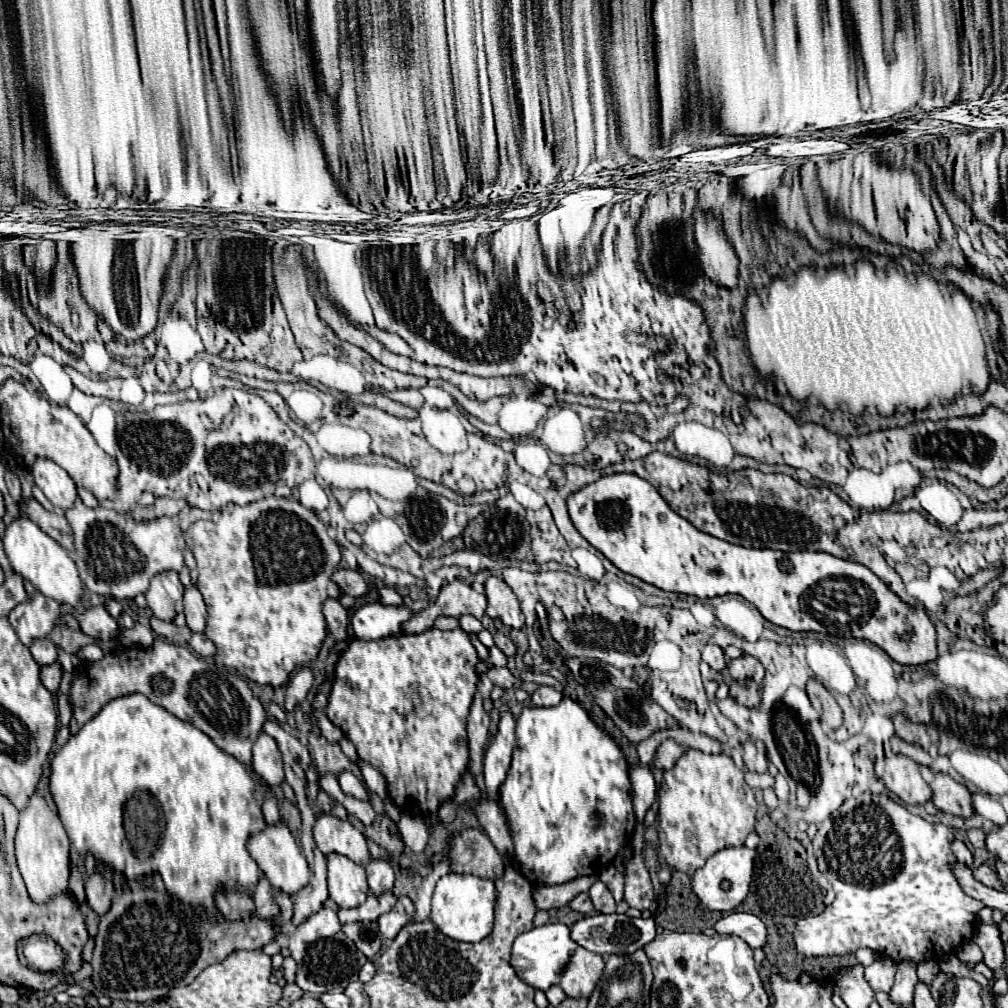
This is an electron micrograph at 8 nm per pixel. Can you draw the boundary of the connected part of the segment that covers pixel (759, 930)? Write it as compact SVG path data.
M732 912L716 922L718 934L736 934L740 936L750 948L762 948L766 944L766 926L764 922L746 912Z

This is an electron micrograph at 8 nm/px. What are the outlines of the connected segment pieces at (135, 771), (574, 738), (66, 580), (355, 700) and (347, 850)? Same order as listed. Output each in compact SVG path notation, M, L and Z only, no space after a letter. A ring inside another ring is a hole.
M130 694L130 696L120 696L120 698L114 698L110 700L92 720L88 720L78 734L70 736L70 740L62 746L62 750L58 750L50 762L50 776L48 776L48 782L50 782L50 794L54 798L54 804L58 808L58 816L66 828L66 834L70 838L70 864L76 864L78 860L82 860L88 852L104 862L112 872L124 872L124 866L126 866L126 860L134 860L134 856L130 856L130 848L126 848L126 836L122 836L122 800L126 800L126 796L130 796L130 792L136 792L136 790L146 790L146 792L154 792L154 796L158 796L160 804L162 804L162 810L166 812L166 832L164 832L164 840L158 848L158 852L148 860L150 862L150 872L158 872L166 884L166 890L172 898L176 898L178 902L186 904L186 906L192 906L192 908L198 908L202 906L208 914L208 918L212 922L218 922L220 918L220 912L216 908L216 902L214 902L214 896L218 890L240 890L248 896L254 894L254 886L258 884L258 880L264 876L264 872L260 870L260 866L256 864L256 860L248 854L248 848L246 848L246 842L250 836L262 832L266 828L266 822L264 822L264 814L262 814L262 802L266 798L266 788L264 784L260 784L248 770L242 762L238 762L234 756L222 752L204 732L200 732L198 728L194 728L190 722L184 722L184 720L178 720L174 714L166 712L162 706L156 706L156 704L150 704L150 700L146 700L146 696L142 694Z
M564 696L562 702L552 708L524 706L522 714L516 718L512 766L500 788L500 806L514 838L514 866L534 886L562 884L578 876L598 876L634 832L636 816L630 788L624 754L578 702Z
M16 518L4 534L4 550L12 564L12 568L32 582L32 586L42 592L46 598L56 600L58 604L66 604L70 608L80 608L80 600L84 594L84 584L78 576L76 564L70 558L68 550L64 550L56 540L52 540L46 532L42 532L32 520Z
M430 628L422 634L394 634L394 636L388 636L388 638L380 638L380 640L358 640L358 638L354 638L354 640L348 642L348 648L340 654L340 658L336 662L326 716L352 740L352 744L358 750L358 756L364 762L368 762L370 766L374 766L376 770L382 772L382 776L386 778L386 784L388 784L390 800L404 814L408 814L408 812L414 812L414 814L420 814L420 816L426 816L426 812L434 814L442 802L446 802L454 796L454 788L462 780L462 774L468 768L466 718L468 718L468 710L470 710L470 704L472 704L472 698L474 698L474 692L476 692L476 684L478 684L476 664L478 664L476 648L472 646L468 634L462 628L456 628L456 630L450 630L450 632Z
M322 814L316 820L314 840L322 854L338 852L360 866L366 866L372 860L364 834L358 832L348 820L340 820L332 814Z

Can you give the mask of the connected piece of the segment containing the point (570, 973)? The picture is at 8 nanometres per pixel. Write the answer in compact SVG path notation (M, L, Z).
M578 948L562 972L560 988L570 998L588 998L596 988L600 974L604 970L604 960L600 954L586 948Z

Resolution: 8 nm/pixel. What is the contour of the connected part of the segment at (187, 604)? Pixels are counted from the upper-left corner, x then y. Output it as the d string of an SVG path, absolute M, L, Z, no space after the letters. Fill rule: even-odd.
M190 586L184 594L184 614L192 632L204 632L206 628L206 604L196 586Z

